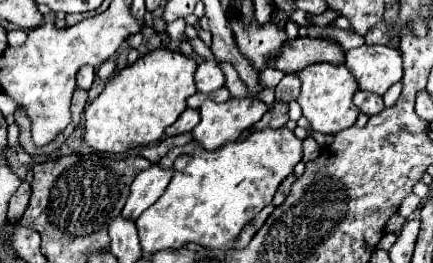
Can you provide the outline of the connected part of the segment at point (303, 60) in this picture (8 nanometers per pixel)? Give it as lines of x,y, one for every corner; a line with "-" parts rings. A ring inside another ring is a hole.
294,38
282,44
282,56
274,60
272,68
282,70
284,74
294,74
316,62
342,64
344,50
328,38

